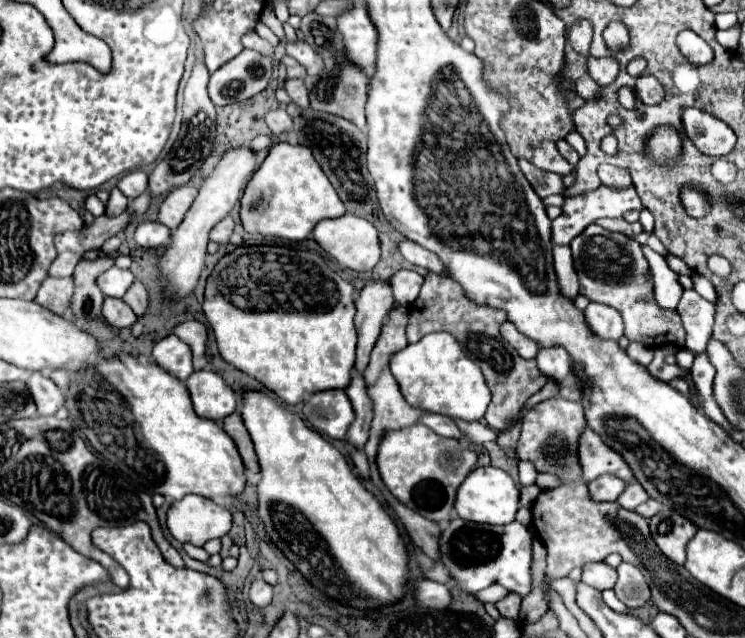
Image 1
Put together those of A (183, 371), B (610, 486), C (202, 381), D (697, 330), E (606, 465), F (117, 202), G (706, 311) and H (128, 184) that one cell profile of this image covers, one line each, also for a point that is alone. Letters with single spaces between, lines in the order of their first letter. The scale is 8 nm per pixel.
A
B
C
D G
E
F
H

